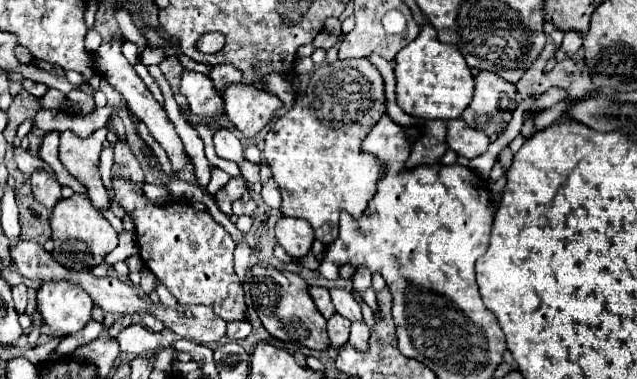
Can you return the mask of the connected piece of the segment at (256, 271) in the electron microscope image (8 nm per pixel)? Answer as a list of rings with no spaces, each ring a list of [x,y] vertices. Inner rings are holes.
[[[253,265],[251,267],[251,297],[257,309],[257,315],[263,327],[277,339],[285,343],[297,343],[299,347],[325,351],[331,347],[327,335],[327,319],[319,313],[313,299],[309,297],[307,283],[291,271],[279,271],[269,265]]]

